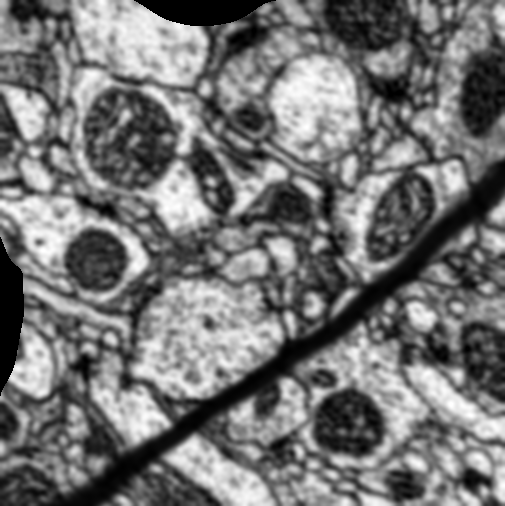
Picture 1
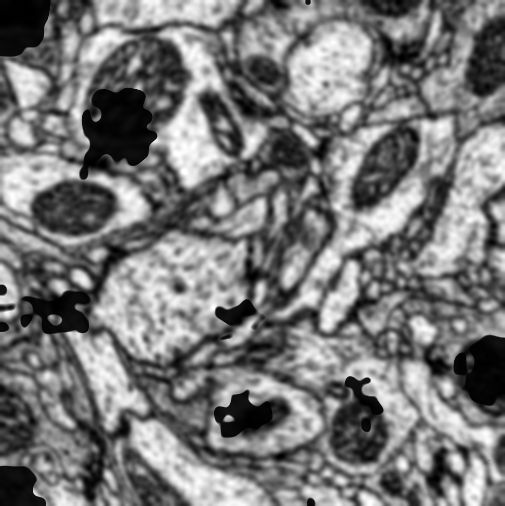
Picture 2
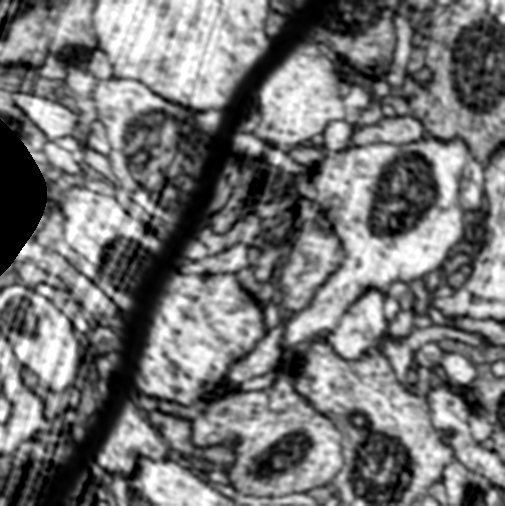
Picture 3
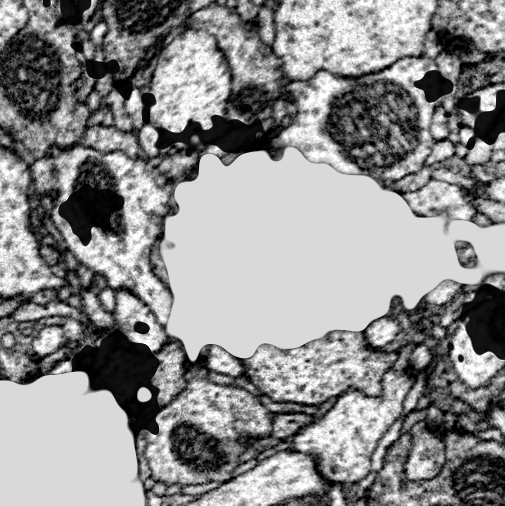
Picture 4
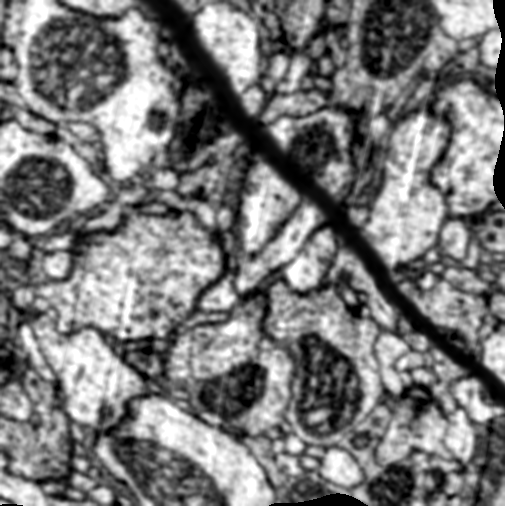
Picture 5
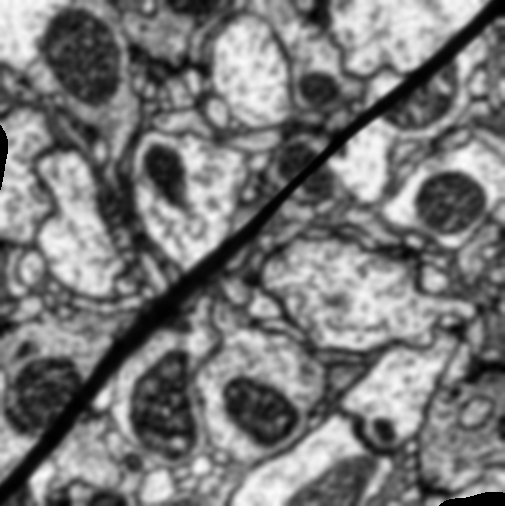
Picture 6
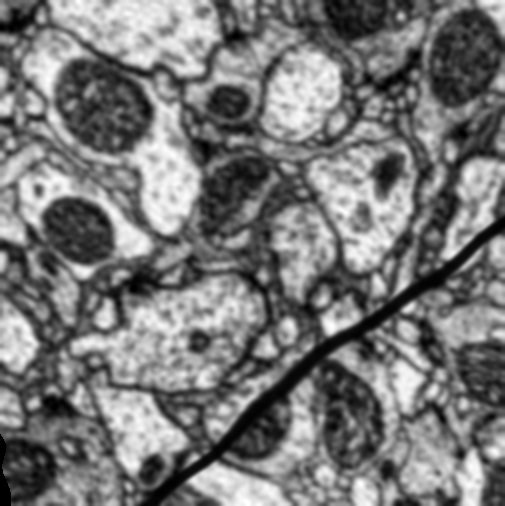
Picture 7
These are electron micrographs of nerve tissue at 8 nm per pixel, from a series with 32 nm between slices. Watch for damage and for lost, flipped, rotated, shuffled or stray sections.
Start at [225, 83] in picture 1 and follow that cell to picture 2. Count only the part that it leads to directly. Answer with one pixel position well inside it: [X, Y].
[261, 44]

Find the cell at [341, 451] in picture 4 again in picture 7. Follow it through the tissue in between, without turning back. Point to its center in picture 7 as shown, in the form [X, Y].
[149, 449]

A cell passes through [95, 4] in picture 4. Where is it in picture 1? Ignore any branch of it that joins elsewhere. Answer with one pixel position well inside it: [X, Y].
[429, 20]

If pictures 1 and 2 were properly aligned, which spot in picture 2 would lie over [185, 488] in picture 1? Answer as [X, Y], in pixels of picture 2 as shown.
[159, 490]

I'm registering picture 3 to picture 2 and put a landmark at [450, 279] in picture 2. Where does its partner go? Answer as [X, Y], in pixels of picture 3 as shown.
[493, 320]

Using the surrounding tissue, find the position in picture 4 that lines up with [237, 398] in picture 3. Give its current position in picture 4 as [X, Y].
[235, 391]

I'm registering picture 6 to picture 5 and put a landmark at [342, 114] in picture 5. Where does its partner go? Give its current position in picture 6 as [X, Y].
[135, 135]

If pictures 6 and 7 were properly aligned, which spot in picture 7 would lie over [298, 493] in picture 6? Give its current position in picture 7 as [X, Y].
[217, 505]

